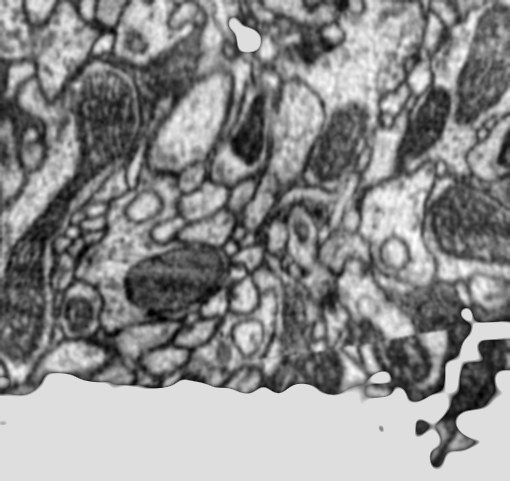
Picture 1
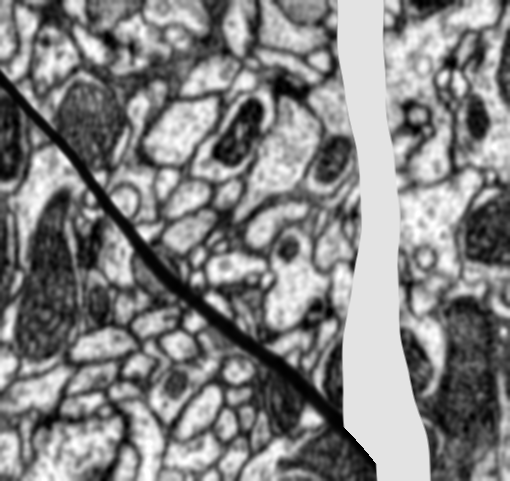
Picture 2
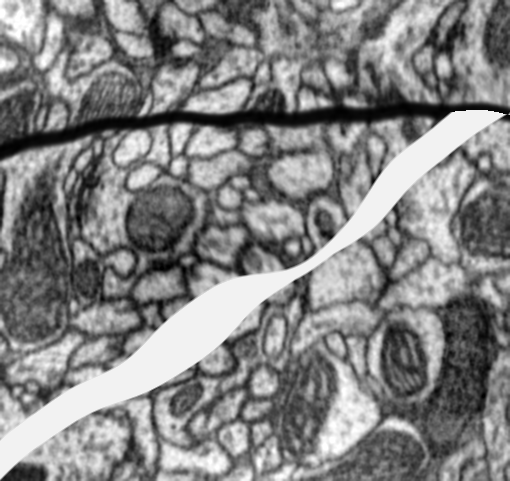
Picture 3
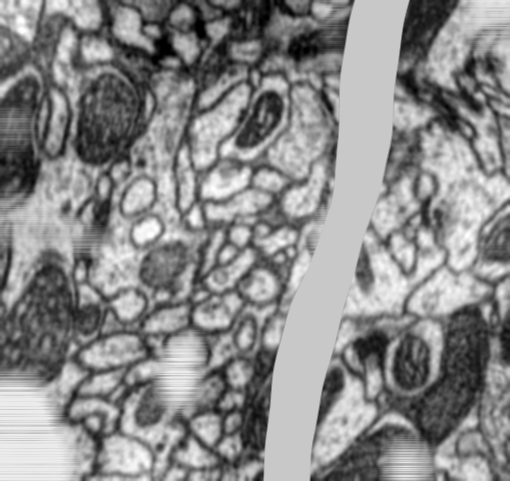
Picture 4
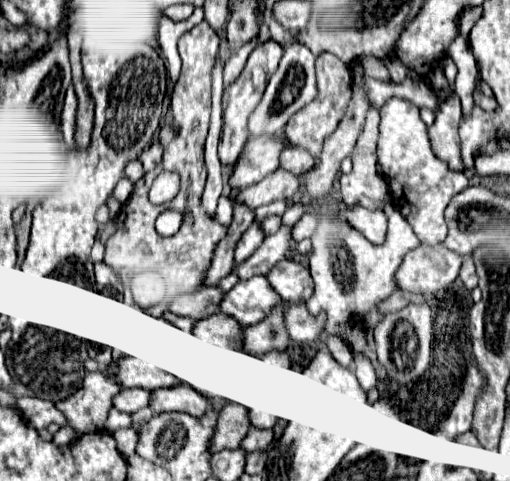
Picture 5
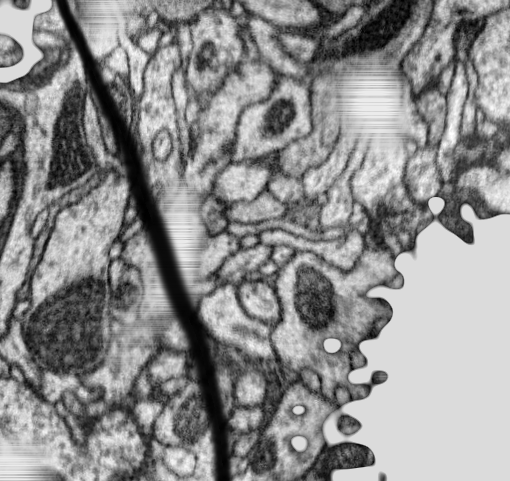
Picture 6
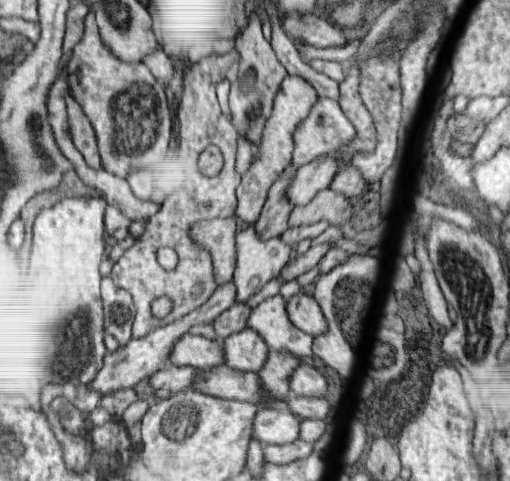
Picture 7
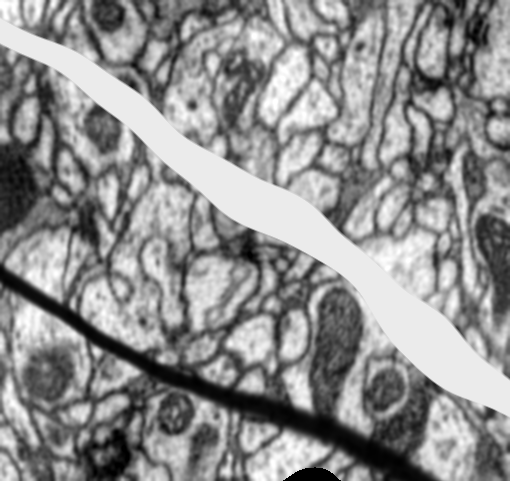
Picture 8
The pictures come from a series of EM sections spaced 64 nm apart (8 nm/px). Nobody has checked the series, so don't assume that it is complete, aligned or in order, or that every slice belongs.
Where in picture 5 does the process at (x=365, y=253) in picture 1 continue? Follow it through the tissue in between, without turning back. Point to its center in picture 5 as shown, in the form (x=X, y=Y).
(x=365, y=182)

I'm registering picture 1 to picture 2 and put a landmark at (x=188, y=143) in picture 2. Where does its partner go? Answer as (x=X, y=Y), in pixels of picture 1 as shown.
(x=211, y=135)

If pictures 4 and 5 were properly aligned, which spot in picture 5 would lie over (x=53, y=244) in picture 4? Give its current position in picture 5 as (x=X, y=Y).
(x=73, y=225)

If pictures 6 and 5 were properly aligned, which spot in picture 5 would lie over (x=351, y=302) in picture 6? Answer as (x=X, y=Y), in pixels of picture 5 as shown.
(x=381, y=275)

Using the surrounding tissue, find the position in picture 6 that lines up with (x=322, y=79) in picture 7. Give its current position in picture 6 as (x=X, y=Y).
(x=303, y=64)

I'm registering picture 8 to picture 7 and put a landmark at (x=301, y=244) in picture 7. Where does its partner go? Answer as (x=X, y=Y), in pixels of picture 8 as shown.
(x=271, y=264)

